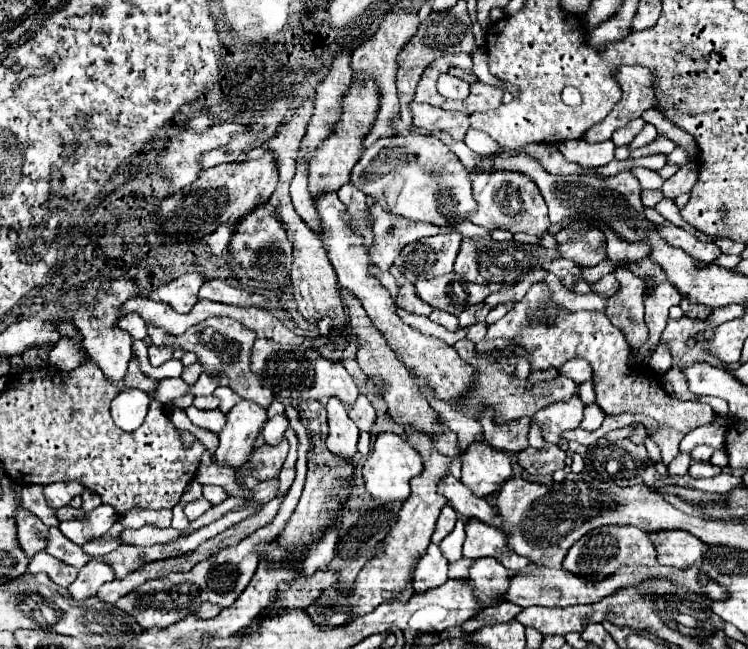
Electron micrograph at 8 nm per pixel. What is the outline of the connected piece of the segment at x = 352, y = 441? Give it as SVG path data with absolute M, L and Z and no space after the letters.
M329 398L327 402L327 420L329 420L329 434L327 434L327 448L337 458L353 464L357 454L357 436L359 428L347 416L345 406L337 398Z

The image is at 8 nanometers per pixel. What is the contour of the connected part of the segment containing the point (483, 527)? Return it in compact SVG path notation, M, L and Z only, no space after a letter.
M467 520L465 522L465 544L463 544L463 556L477 560L491 556L497 562L501 562L507 570L523 570L531 564L529 558L517 556L507 544L505 534L497 530L495 526L489 526L481 520Z

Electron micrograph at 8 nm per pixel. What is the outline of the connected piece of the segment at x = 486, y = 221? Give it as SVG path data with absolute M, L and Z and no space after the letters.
M473 168L471 172L471 186L473 186L473 196L477 202L477 208L473 212L469 212L467 220L477 224L477 226L485 226L489 230L493 228L501 228L501 230L509 230L509 232L525 232L525 234L533 234L533 236L543 236L547 234L547 228L551 226L549 216L547 216L547 204L537 188L537 184L521 174L521 172L513 172L513 170L489 170L489 172L481 172L477 168Z

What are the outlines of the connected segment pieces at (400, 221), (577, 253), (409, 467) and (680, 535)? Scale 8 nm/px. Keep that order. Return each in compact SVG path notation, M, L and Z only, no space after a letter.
M377 202L369 206L369 218L373 222L375 234L373 244L369 248L369 256L371 262L383 272L393 266L393 260L401 254L401 248L409 242L417 242L425 236L445 232L441 226L429 222L413 222L401 216L393 216L391 212L385 212Z
M569 224L553 238L557 240L559 254L581 266L595 266L607 260L605 234L597 228L585 230L585 228L571 228Z
M381 432L373 444L373 450L365 458L363 464L363 480L367 492L377 500L407 500L409 496L409 480L417 474L421 474L423 462L421 456L405 444L405 438L393 434L393 432Z
M659 530L649 532L649 540L657 550L657 564L673 566L685 570L689 566L701 564L701 554L705 554L705 544L685 530Z

